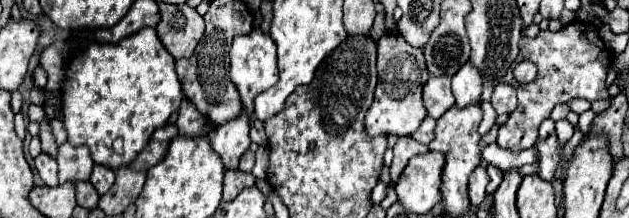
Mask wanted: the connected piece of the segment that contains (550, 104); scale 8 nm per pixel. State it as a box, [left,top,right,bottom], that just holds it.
[498,21,612,151]

